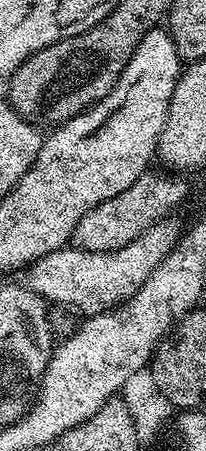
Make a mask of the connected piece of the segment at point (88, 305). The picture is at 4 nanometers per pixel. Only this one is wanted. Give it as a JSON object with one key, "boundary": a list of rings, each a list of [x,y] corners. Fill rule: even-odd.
{"boundary":[[[166,218],[139,234],[135,242],[114,252],[88,252],[72,246],[60,248],[29,265],[28,287],[53,306],[64,306],[78,313],[85,312],[81,314],[107,312],[110,308],[124,304],[137,293],[139,286],[147,282],[151,270],[155,270],[155,266],[159,266],[159,262],[171,254],[182,231],[182,225],[177,225],[173,218]]]}

